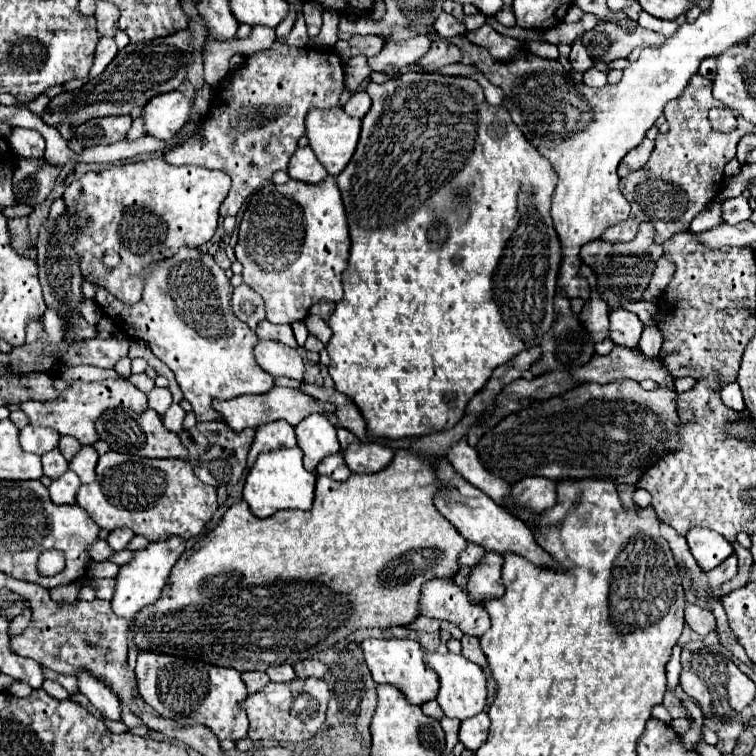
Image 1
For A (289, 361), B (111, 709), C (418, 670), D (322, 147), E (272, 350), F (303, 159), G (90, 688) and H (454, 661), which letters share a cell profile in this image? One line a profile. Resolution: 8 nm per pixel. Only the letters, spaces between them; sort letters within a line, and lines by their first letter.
A E
B G
C
D
F
H

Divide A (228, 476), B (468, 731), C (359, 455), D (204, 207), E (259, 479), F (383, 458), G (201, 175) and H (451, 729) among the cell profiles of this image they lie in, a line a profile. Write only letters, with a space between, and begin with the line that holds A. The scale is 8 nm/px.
A
B
C F
D G
E
H

